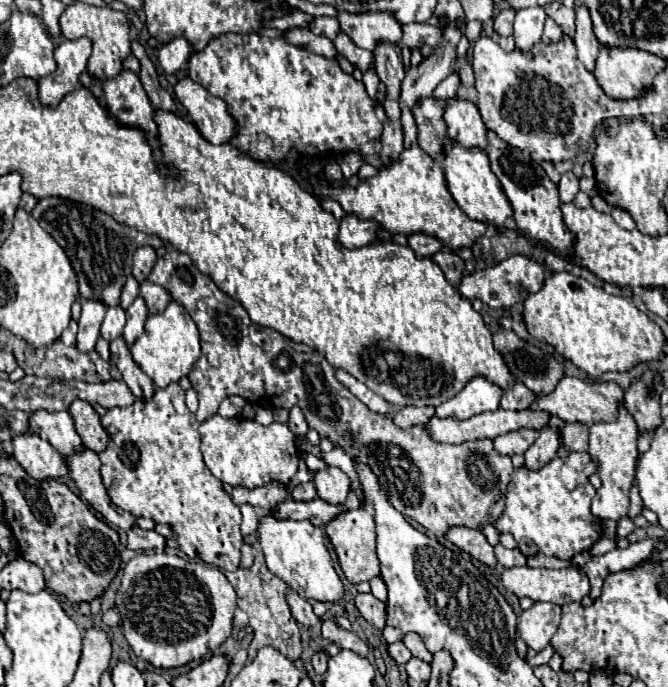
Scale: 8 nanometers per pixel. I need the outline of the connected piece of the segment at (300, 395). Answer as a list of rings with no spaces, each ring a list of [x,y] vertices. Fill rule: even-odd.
[[[174,248],[156,260],[148,274],[148,282],[164,286],[172,300],[188,310],[200,330],[202,360],[198,360],[188,374],[200,400],[196,410],[198,422],[212,418],[220,402],[232,394],[242,396],[252,404],[278,398],[280,408],[300,406],[310,428],[320,436],[330,438],[350,456],[356,454],[356,458],[372,466],[392,506],[436,536],[446,534],[450,526],[478,530],[502,514],[502,494],[514,466],[510,456],[500,456],[494,450],[492,440],[442,444],[430,436],[428,426],[424,424],[402,430],[390,416],[384,418],[370,412],[338,382],[334,368],[324,356],[306,344],[292,342],[272,328],[254,324],[242,304],[222,294],[186,254]],[[352,432],[358,432],[356,442],[348,440],[348,434]]]

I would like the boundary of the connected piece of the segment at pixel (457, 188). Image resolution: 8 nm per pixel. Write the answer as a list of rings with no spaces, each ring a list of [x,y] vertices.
[[[452,140],[452,144],[444,150],[444,176],[446,176],[448,190],[454,196],[456,204],[472,220],[482,220],[482,222],[492,222],[496,226],[502,226],[504,220],[512,216],[510,202],[508,198],[504,198],[504,192],[500,190],[500,182],[496,174],[490,170],[488,156],[484,150],[464,148]]]

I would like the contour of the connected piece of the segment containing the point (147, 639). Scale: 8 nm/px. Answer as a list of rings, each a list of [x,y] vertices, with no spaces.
[[[140,554],[124,568],[122,584],[116,592],[116,608],[120,610],[124,636],[134,654],[156,668],[176,668],[192,660],[202,660],[232,634],[236,592],[222,570],[212,564],[186,560],[176,554]]]

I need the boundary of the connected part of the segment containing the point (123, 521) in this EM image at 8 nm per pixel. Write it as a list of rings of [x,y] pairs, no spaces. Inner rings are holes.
[[[92,450],[74,452],[70,456],[64,456],[64,462],[68,464],[70,478],[82,492],[84,500],[88,500],[88,504],[96,512],[100,512],[108,524],[114,524],[122,530],[128,530],[134,526],[136,518],[132,514],[120,510],[118,506],[114,506],[112,500],[108,498],[102,478],[100,478],[100,460],[98,460],[96,452],[92,452]]]

